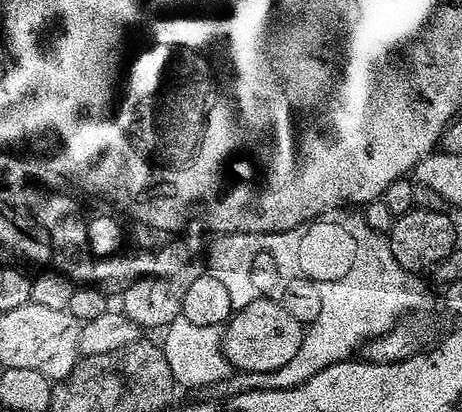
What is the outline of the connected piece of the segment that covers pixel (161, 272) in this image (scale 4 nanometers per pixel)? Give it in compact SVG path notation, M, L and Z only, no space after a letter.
M172 238L169 244L164 244L160 249L155 249L154 274L144 276L141 280L135 280L122 294L122 311L129 316L142 330L159 328L164 330L174 317L180 315L182 310L182 298L186 298L188 289L199 276L205 275L206 260L203 255L196 253L192 244L184 240Z

